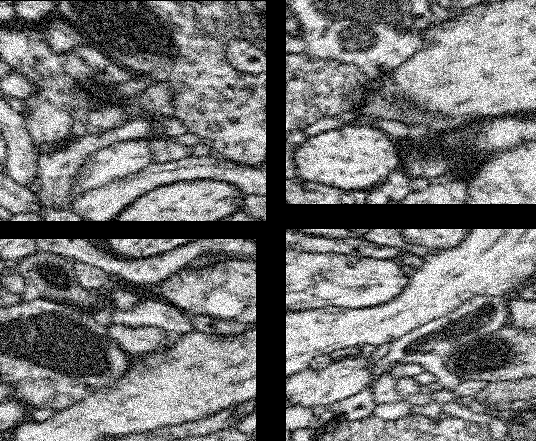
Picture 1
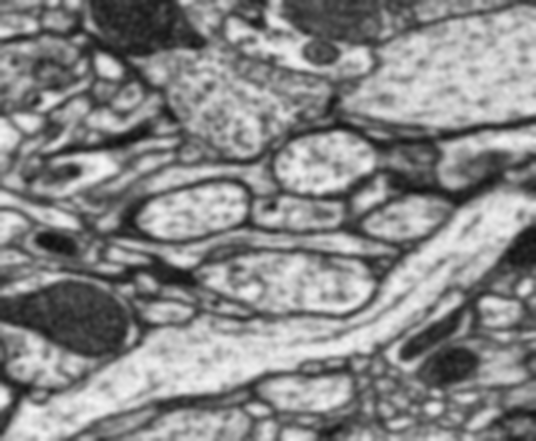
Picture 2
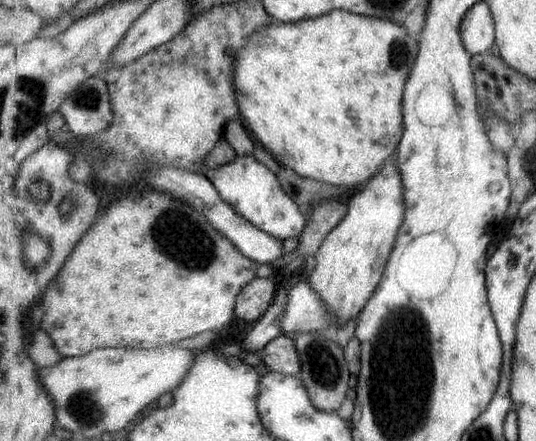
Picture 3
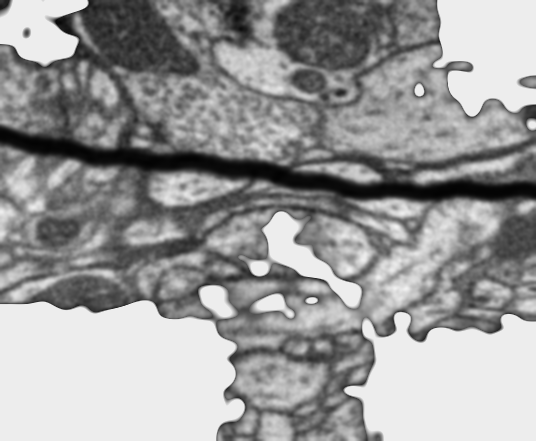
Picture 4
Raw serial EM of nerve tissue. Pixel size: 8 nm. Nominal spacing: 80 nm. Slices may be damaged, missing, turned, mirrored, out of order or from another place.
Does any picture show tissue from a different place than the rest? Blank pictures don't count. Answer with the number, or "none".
3

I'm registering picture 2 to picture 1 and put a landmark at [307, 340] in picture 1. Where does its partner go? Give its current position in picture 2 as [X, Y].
[300, 345]

